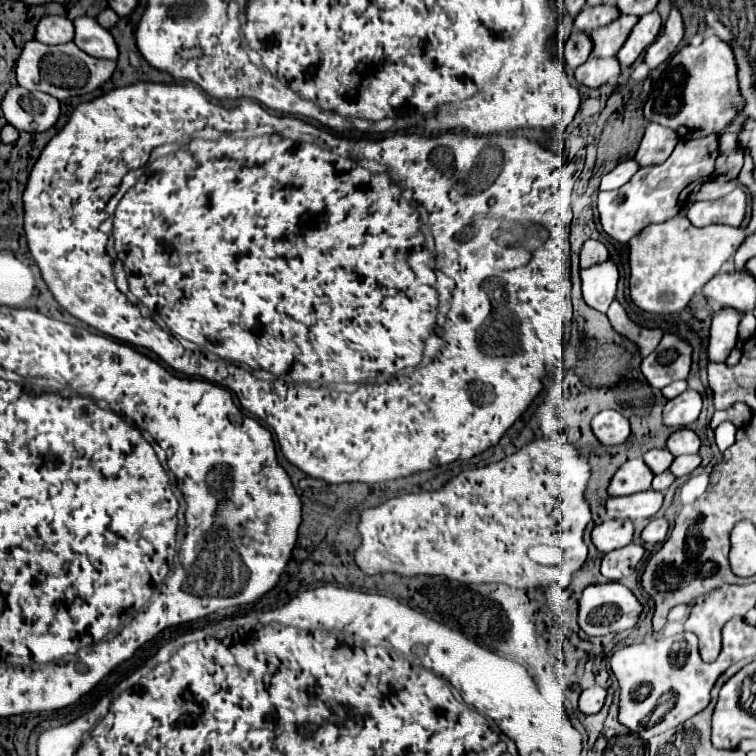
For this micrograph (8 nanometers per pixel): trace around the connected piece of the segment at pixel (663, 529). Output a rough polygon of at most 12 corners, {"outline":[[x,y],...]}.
{"outline":[[653,517],[643,529],[645,543],[663,543],[669,533],[665,517]]}

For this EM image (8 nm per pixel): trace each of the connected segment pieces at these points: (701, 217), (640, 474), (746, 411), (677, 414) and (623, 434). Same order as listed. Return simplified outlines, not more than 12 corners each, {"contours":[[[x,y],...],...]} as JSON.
{"contours":[[[739,187],[717,201],[699,201],[685,211],[699,227],[739,227],[747,195]],[[631,459],[615,473],[609,495],[647,491],[653,471]],[[737,403],[725,411],[715,411],[711,429],[723,421],[741,427],[751,419],[751,409]],[[687,389],[663,409],[669,427],[689,427],[701,413],[701,393]],[[615,409],[599,411],[591,421],[603,445],[623,443],[631,429]]]}

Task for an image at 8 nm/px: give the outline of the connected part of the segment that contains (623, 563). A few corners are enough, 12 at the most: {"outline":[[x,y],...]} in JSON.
{"outline":[[629,543],[605,553],[601,573],[619,581],[635,571],[645,547]]}

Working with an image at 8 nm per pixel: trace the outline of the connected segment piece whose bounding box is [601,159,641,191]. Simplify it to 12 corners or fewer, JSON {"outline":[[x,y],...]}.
{"outline":[[635,159],[619,163],[601,179],[601,191],[625,185],[637,171]]}

